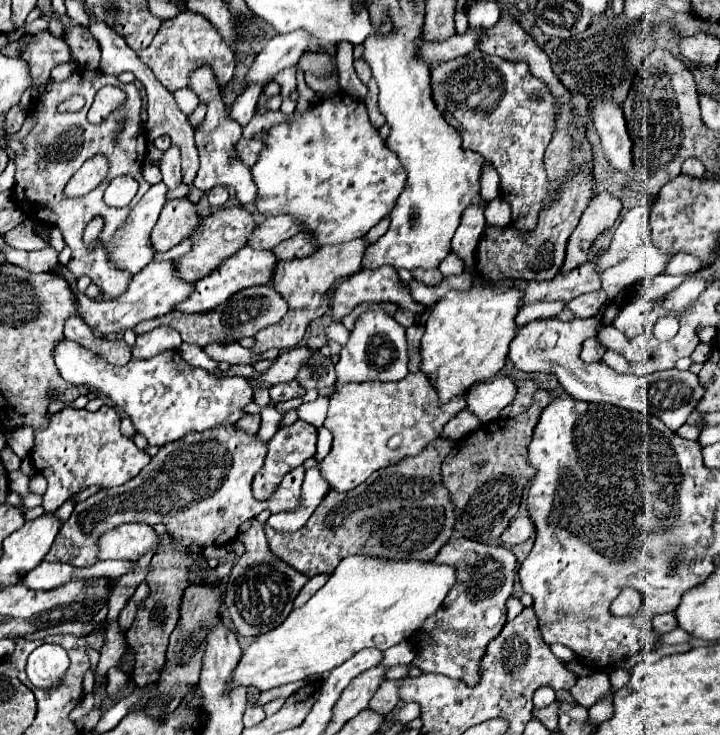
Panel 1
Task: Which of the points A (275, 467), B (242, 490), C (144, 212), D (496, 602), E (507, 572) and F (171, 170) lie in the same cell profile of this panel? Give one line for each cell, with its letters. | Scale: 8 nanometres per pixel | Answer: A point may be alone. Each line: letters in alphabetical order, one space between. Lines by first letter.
A
B
C
D E
F

